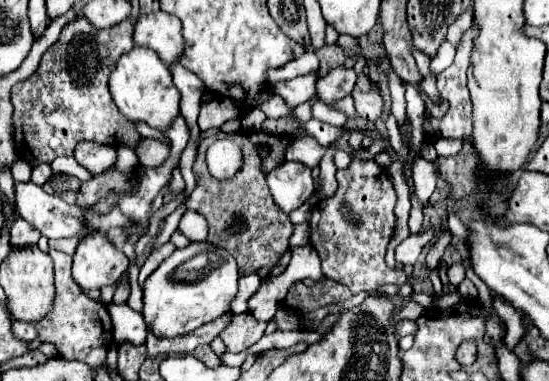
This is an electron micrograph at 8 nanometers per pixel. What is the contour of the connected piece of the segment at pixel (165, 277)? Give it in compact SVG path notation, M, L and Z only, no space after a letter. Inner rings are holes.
M191 242L187 248L175 250L143 286L143 320L157 338L175 338L197 330L199 326L215 320L231 308L237 296L237 262L235 258L215 248L209 242ZM209 252L209 262L201 270L179 270L187 260Z

